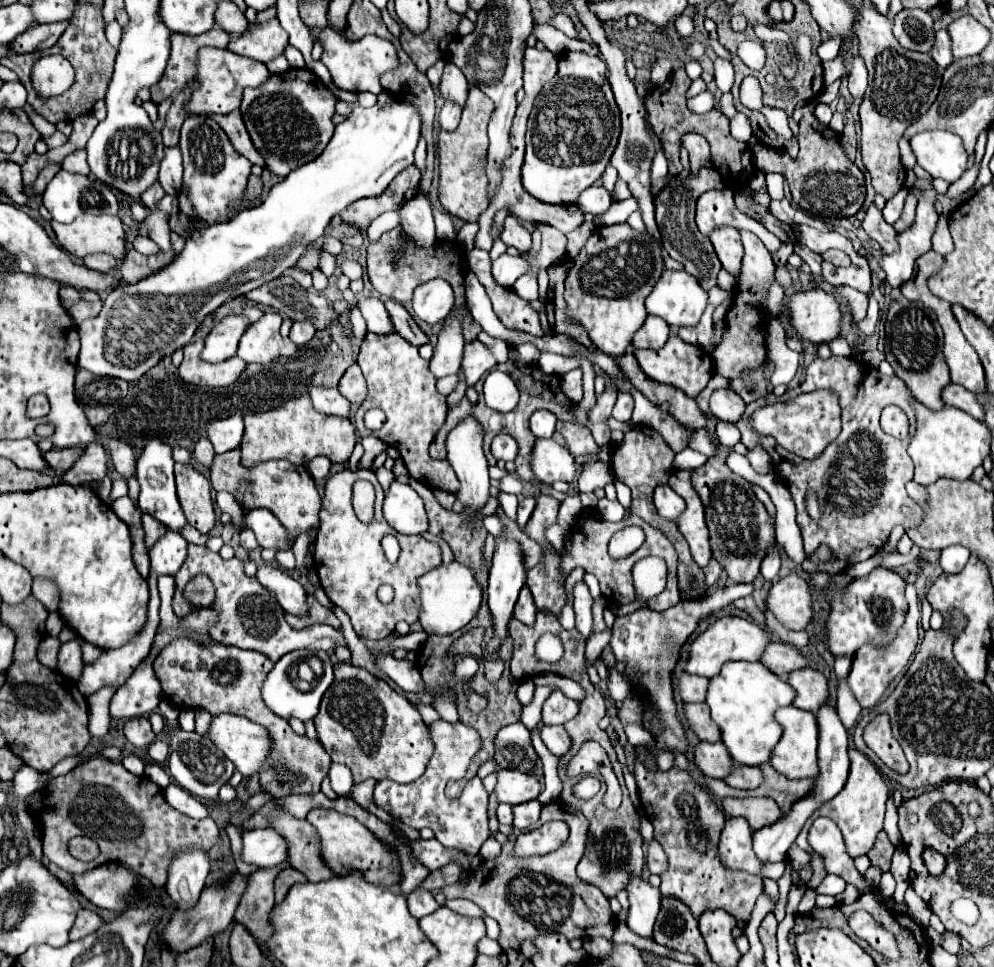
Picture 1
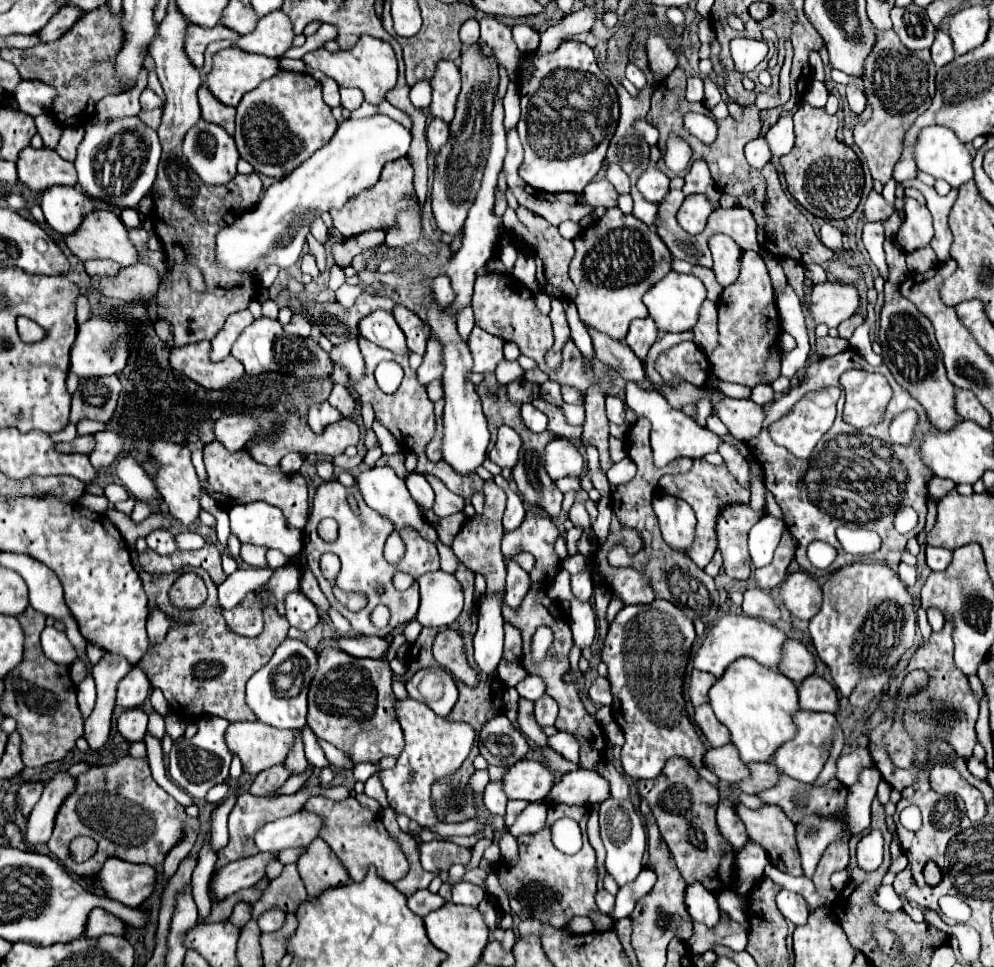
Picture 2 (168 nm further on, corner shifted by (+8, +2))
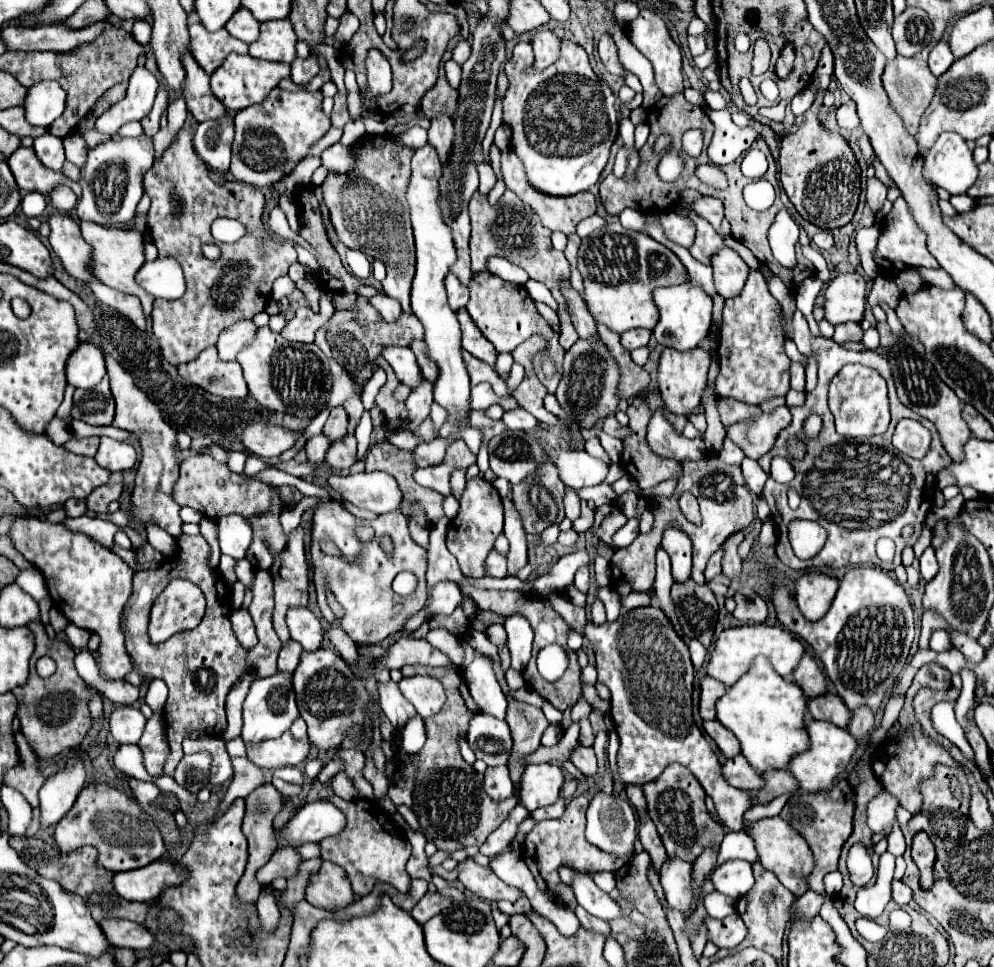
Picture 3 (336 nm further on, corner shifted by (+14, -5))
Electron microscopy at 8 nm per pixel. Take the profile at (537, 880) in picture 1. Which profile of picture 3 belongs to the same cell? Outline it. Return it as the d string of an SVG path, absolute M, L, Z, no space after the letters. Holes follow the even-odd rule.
M575 796L567 804L567 810L559 820L543 820L535 826L535 830L531 834L527 834L525 850L523 850L523 858L525 858L533 878L537 882L539 890L543 894L547 894L551 900L557 900L559 904L569 908L571 912L575 912L577 902L575 902L571 886L563 884L559 878L561 866L569 866L579 872L591 872L591 870L615 872L615 870L619 870L617 862L613 862L613 858L609 858L609 854L597 850L597 846L587 842L587 838L585 838L585 810L587 810L587 806L589 806L589 800L585 796Z

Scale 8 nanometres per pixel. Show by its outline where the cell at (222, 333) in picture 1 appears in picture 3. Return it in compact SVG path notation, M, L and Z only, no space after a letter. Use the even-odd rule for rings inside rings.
M239 320L233 326L229 326L225 332L219 334L217 340L217 352L221 360L235 360L235 354L245 346L245 342L253 340L257 326L251 320Z

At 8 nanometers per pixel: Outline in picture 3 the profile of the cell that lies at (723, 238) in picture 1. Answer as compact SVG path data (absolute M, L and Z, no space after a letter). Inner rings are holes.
M721 248L713 254L713 282L717 294L723 298L733 298L741 292L745 278L749 274L749 266L741 260L741 256L731 248Z

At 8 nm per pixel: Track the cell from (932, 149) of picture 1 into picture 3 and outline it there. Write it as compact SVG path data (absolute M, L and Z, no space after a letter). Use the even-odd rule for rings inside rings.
M943 132L923 158L923 176L949 194L965 194L977 180L977 164L967 142L955 132Z

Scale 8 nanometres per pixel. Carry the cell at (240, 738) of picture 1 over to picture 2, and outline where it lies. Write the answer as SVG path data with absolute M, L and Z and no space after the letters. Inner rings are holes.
M237 721L229 725L225 741L229 751L239 755L243 769L257 775L263 769L285 763L295 735L293 731L273 729L259 721Z

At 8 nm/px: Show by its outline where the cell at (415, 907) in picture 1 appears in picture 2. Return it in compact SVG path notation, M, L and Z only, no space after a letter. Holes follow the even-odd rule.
M419 889L417 893L413 893L409 899L407 899L407 905L413 913L417 913L419 917L425 917L427 913L443 907L447 901L441 899L439 893L431 893L429 889Z

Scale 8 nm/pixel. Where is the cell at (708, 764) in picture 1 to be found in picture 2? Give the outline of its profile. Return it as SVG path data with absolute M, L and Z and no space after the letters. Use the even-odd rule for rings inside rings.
M723 745L717 749L709 749L705 755L705 765L707 769L711 769L721 781L733 785L739 783L743 779L747 779L747 775L751 775L747 771L747 765L739 759L739 751L735 745Z

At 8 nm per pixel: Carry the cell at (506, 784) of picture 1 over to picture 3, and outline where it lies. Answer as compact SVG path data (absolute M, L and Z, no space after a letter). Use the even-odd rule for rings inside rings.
M529 764L521 776L517 800L529 812L557 800L563 784L563 770L557 764Z

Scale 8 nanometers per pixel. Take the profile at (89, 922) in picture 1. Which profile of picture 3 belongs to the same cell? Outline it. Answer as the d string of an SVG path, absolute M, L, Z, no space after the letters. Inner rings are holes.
M113 918L113 920L101 920L99 926L111 946L141 950L141 948L149 948L153 944L153 934L137 922Z

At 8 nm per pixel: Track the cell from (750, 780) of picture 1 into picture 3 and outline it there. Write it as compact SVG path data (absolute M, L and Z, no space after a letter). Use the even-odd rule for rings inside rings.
M769 770L769 772L763 772L761 776L765 780L765 786L755 796L757 802L761 804L767 804L773 798L797 788L797 780L787 770Z

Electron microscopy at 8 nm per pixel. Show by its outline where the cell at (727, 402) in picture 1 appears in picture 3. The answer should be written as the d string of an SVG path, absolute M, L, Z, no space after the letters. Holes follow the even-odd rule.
M781 406L769 414L761 414L753 420L737 422L727 428L727 438L735 442L745 456L757 460L765 452L771 450L777 434L787 428L791 422L791 414L787 406Z

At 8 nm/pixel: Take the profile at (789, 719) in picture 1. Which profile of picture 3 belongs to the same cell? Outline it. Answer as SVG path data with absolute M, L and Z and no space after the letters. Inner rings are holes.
M807 720L805 722L805 732L809 736L809 748L801 754L795 754L789 760L787 770L799 782L801 790L807 790L807 792L827 790L833 784L833 780L851 762L851 756L857 750L857 740L847 730L843 730L839 726L833 726L831 722L819 722L819 720Z

